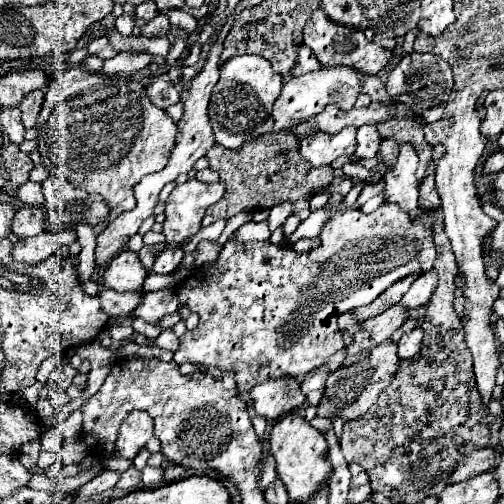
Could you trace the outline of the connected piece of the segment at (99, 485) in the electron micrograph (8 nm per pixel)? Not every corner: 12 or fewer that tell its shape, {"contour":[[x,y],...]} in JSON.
{"contour":[[104,469],[76,495],[86,499],[94,491],[108,491],[120,479],[120,471]]}

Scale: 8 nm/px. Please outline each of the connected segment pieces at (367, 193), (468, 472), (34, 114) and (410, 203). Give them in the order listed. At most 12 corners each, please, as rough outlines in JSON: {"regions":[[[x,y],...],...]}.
{"regions":[[[384,181],[366,183],[360,191],[356,207],[362,207],[370,197],[384,189]],[[492,447],[472,451],[458,463],[450,483],[472,479],[496,467]],[[44,91],[28,93],[22,99],[22,123],[36,125]],[[398,145],[386,171],[386,201],[418,215],[418,155]]]}

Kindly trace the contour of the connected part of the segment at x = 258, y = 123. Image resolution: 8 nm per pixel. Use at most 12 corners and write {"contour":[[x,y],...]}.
{"contour":[[260,55],[222,65],[208,107],[218,145],[272,133],[282,77]]}

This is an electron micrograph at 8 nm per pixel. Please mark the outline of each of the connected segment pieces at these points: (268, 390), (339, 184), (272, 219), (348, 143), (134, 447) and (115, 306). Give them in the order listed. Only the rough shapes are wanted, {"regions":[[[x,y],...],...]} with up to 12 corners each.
{"regions":[[[294,377],[252,387],[254,413],[270,421],[304,405]],[[334,177],[328,189],[342,195],[352,189],[352,179]],[[290,203],[270,209],[268,229],[278,229],[288,215],[292,215]],[[354,127],[336,135],[300,139],[300,155],[312,167],[330,165],[356,151]],[[130,411],[120,425],[114,455],[134,459],[152,437],[146,411]],[[142,291],[98,293],[110,319],[124,319],[140,305]]]}

